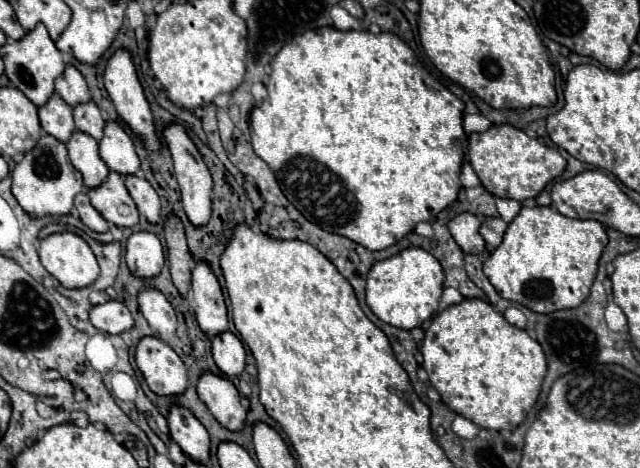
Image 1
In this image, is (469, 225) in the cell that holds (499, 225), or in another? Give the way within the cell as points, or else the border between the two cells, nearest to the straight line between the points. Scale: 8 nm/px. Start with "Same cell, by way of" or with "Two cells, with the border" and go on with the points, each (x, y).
Two cells, with the border (482, 219), (480, 233), (481, 236), (483, 236), (483, 238), (485, 239), (487, 250)

